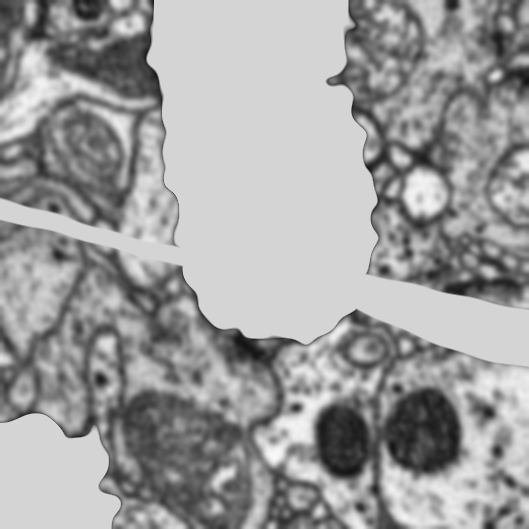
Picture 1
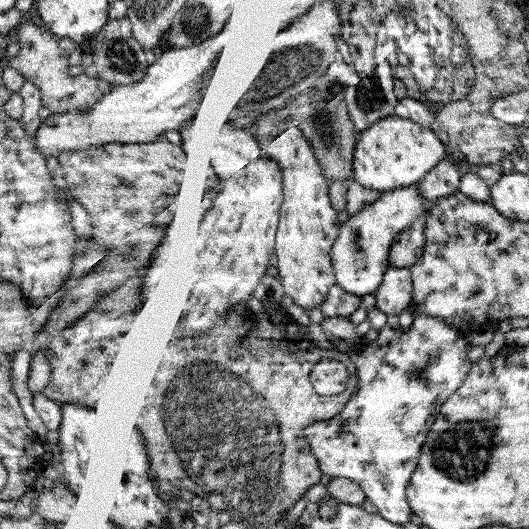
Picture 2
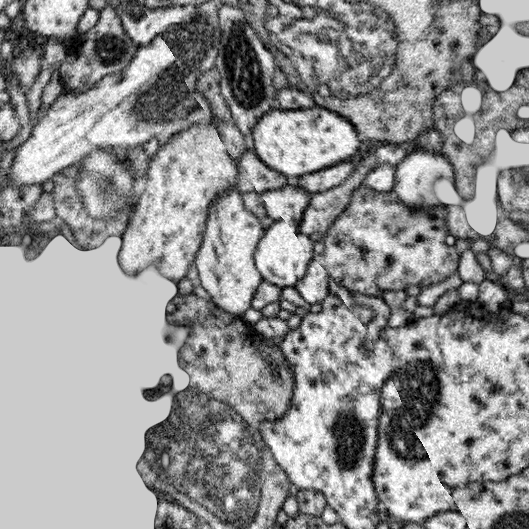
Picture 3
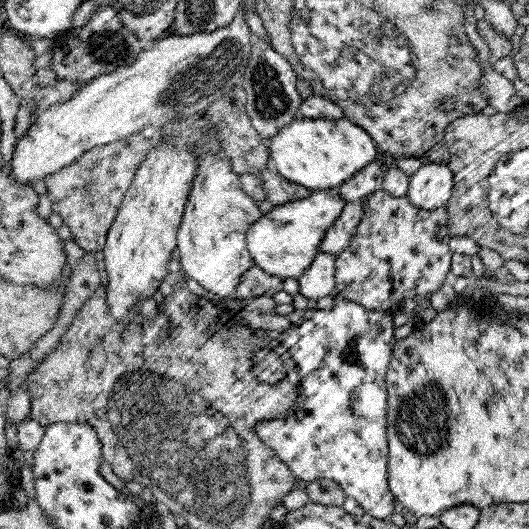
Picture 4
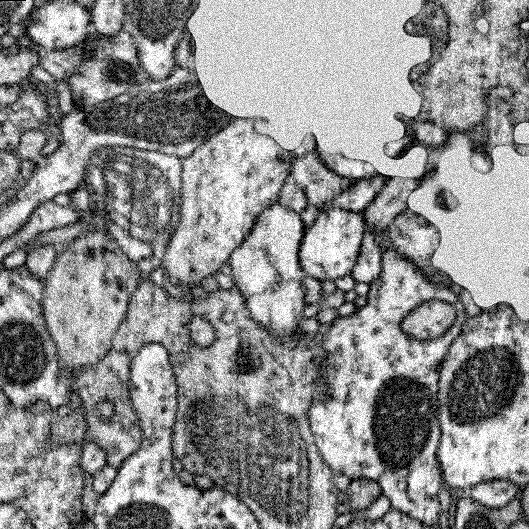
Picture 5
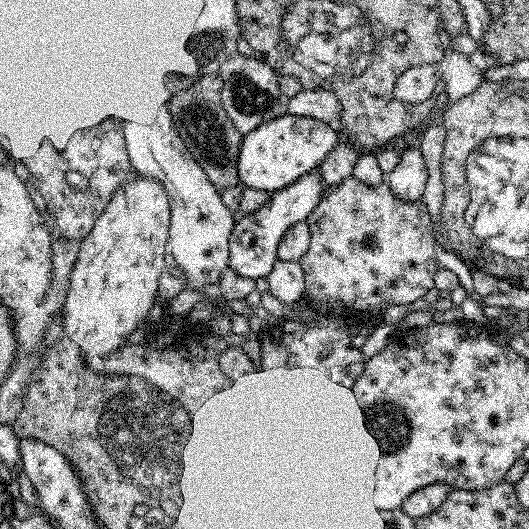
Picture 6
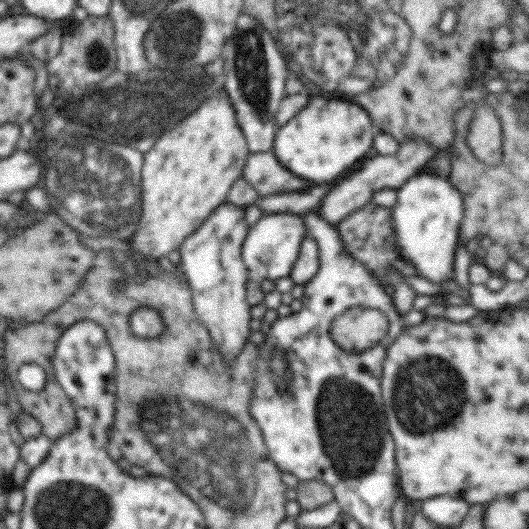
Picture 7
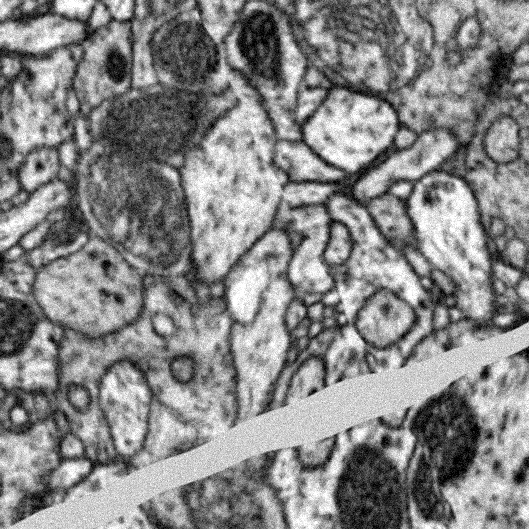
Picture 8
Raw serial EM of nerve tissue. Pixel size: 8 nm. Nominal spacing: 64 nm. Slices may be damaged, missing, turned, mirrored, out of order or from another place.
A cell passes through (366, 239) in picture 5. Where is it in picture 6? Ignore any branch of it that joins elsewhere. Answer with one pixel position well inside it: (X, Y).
(287, 281)

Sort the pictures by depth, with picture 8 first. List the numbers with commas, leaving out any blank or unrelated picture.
8, 7, 5, 1, 3, 4, 2, 6

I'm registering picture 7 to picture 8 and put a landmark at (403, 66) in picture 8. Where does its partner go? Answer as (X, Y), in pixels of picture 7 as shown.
(377, 62)

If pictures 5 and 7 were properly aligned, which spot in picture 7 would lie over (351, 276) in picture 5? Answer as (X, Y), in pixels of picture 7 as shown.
(290, 279)

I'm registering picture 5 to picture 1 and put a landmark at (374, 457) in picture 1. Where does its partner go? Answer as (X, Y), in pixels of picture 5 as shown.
(433, 429)

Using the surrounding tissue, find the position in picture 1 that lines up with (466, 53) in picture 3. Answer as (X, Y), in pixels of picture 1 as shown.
(476, 53)

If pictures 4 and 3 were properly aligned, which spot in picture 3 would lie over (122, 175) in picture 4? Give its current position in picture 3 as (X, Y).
(133, 182)

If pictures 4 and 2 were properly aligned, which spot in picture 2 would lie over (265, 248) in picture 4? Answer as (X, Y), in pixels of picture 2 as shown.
(343, 264)

